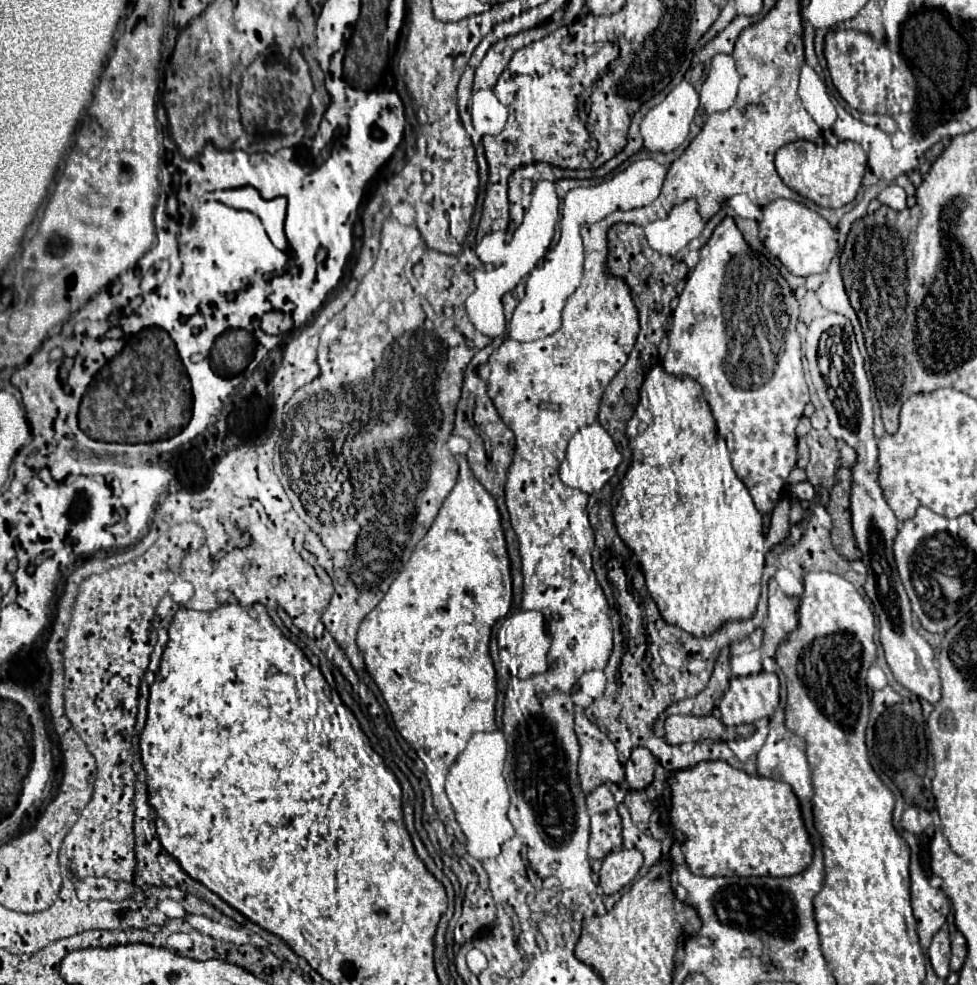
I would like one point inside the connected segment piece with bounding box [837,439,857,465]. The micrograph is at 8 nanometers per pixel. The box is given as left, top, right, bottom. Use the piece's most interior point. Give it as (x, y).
(845, 451)

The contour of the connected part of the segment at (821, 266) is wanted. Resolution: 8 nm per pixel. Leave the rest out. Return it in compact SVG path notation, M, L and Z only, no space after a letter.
M777 199L761 211L763 219L759 223L759 239L793 275L809 277L829 269L829 261L839 249L837 231L821 215L801 203L787 199Z

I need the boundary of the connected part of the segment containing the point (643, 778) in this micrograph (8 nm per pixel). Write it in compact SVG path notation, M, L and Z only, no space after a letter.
M637 747L625 765L625 779L629 787L633 791L645 789L653 781L653 773L655 773L653 755L645 747Z

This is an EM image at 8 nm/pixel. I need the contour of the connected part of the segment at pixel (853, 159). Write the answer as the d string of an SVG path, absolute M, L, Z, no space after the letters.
M795 141L777 151L775 167L781 181L789 189L797 191L801 197L817 203L819 207L837 209L855 199L863 181L867 157L861 145L853 141L843 141L837 147L831 147L831 145L817 147L815 143L809 143L809 141Z

